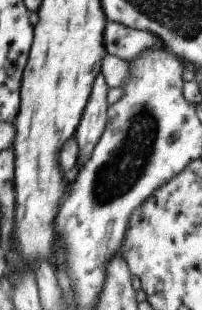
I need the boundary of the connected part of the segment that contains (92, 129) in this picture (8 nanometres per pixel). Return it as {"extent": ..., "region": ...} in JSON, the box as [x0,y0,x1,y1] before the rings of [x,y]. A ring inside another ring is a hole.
{"extent":[74,75,108,167],"region":[[[98,75],[94,79],[88,105],[86,105],[86,109],[82,113],[82,119],[78,123],[78,129],[74,133],[74,141],[78,145],[78,165],[76,167],[84,165],[84,161],[88,161],[98,137],[104,131],[107,109],[105,96],[108,89],[102,75]]]}

